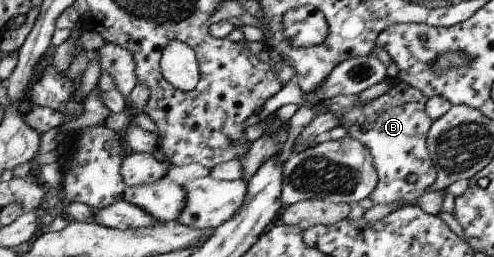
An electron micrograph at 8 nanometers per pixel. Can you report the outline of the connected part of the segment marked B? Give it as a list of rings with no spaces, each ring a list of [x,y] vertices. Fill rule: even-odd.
[[[394,81],[392,87],[367,104],[359,105],[354,95],[337,95],[322,101],[329,104],[327,111],[341,116],[341,126],[350,138],[368,149],[376,170],[377,183],[369,199],[374,204],[400,201],[398,208],[415,206],[415,201],[435,182],[436,173],[426,150],[426,135],[433,120],[425,114],[427,96],[413,88]],[[407,176],[415,176],[415,182],[407,182]]]

